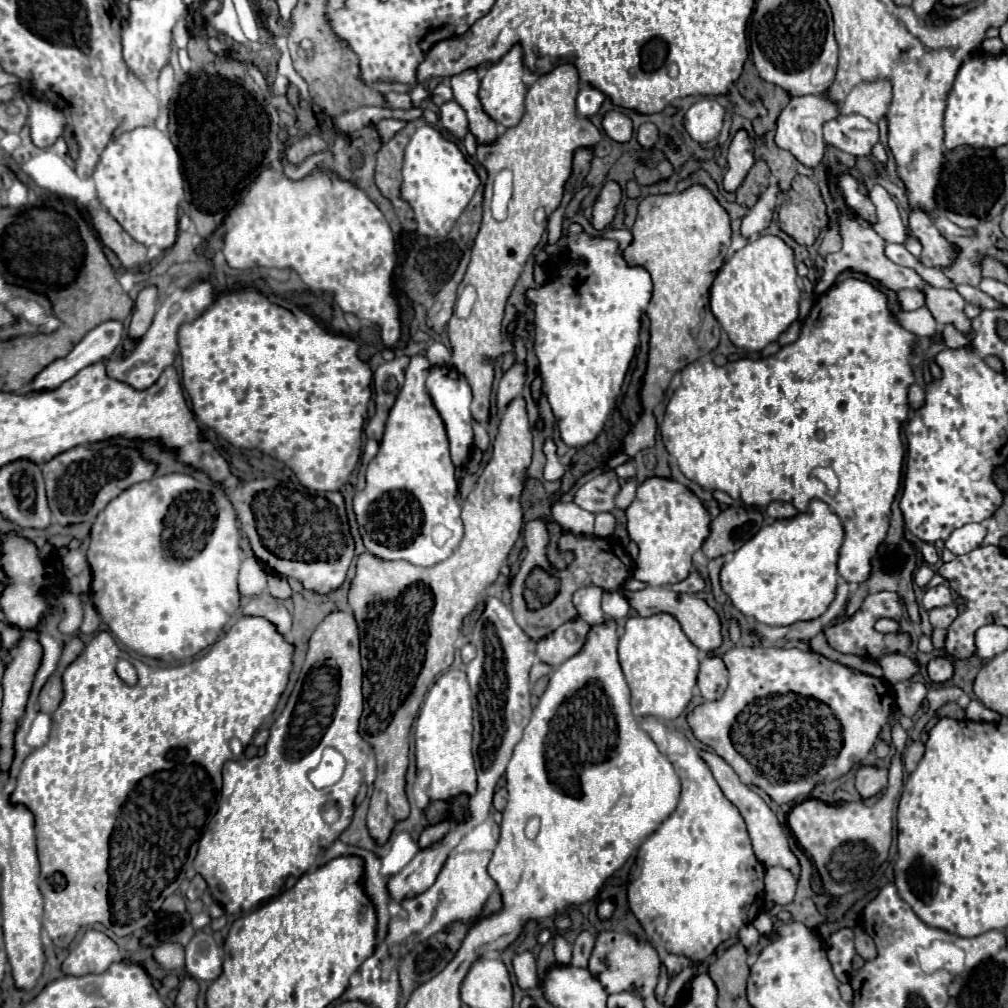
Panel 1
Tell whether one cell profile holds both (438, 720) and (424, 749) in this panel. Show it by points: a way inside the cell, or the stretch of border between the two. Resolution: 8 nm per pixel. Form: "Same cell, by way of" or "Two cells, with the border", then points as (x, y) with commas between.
Same cell, by way of (427, 748)

